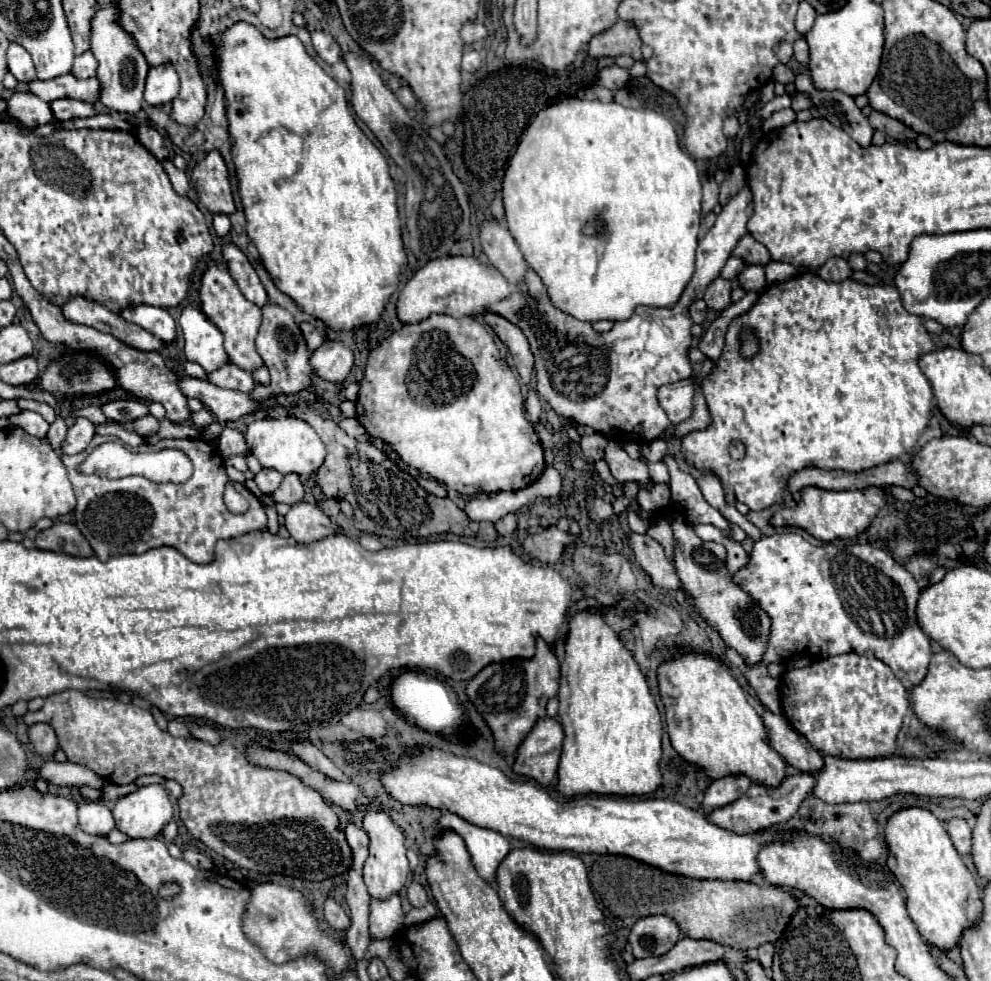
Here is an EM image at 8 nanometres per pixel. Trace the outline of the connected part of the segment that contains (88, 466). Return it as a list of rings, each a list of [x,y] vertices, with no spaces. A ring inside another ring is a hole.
[[[108,442],[102,444],[91,452],[86,462],[78,467],[81,473],[97,474],[100,470],[106,470],[106,478],[124,478],[132,474],[140,474],[152,482],[186,482],[192,476],[192,462],[188,462],[188,456],[180,450],[160,450],[160,452],[132,452],[120,442]]]

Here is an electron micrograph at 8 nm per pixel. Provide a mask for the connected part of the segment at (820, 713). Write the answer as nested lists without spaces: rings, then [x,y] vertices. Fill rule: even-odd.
[[[848,652],[828,656],[804,668],[790,668],[780,678],[782,714],[800,732],[814,750],[836,758],[884,758],[896,752],[896,736],[902,726],[902,718],[908,712],[906,688],[894,676],[894,672],[878,658]]]

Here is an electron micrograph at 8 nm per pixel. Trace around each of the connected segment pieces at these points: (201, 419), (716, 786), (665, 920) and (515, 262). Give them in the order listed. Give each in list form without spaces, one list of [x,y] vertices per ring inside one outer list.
[[[202,408],[200,412],[194,412],[194,414],[192,414],[192,422],[194,422],[194,426],[200,428],[200,430],[202,430],[204,426],[208,426],[212,420],[214,420],[214,418],[212,418],[212,414],[210,414],[206,408]]]
[[[730,774],[730,776],[714,780],[704,794],[702,810],[710,812],[714,808],[722,808],[722,806],[738,800],[748,790],[750,784],[752,784],[752,780],[742,774]]]
[[[668,916],[638,918],[630,930],[628,942],[636,958],[650,958],[666,954],[680,938],[680,928]]]
[[[496,220],[482,224],[480,244],[482,244],[482,250],[488,256],[490,264],[508,282],[518,284],[524,278],[528,264],[526,264],[522,252],[518,250],[518,246],[516,246],[512,234],[508,232],[508,228],[500,226],[500,222],[496,222]]]

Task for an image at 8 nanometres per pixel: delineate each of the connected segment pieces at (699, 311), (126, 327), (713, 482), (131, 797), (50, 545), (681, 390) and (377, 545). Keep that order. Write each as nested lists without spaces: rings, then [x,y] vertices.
[[[696,300],[696,302],[692,302],[692,306],[690,306],[690,316],[692,316],[692,320],[696,322],[696,324],[702,324],[704,320],[706,320],[706,302],[704,300]]]
[[[72,296],[68,302],[62,304],[62,314],[66,320],[74,322],[74,324],[82,324],[82,326],[90,326],[98,332],[104,334],[112,334],[114,338],[122,340],[124,344],[136,348],[136,350],[160,350],[164,348],[164,344],[154,338],[152,334],[148,334],[144,328],[126,322],[120,314],[110,312],[106,306],[88,300],[84,296]]]
[[[714,472],[702,474],[702,476],[698,478],[698,486],[700,486],[706,502],[708,502],[710,506],[714,506],[714,508],[716,508],[722,516],[726,516],[730,522],[734,522],[734,524],[738,524],[740,528],[744,528],[744,532],[746,532],[752,540],[758,540],[758,538],[762,536],[760,530],[758,530],[752,522],[746,520],[746,516],[742,516],[734,506],[728,506],[728,504],[724,502],[724,488],[722,488],[722,482],[720,482],[718,474],[714,474]]]
[[[162,784],[142,786],[132,794],[120,796],[112,812],[116,828],[130,838],[154,838],[174,818],[170,794]]]
[[[58,522],[52,528],[40,532],[36,536],[36,548],[60,552],[68,556],[92,556],[94,554],[92,546],[80,534],[80,530],[68,522]]]
[[[694,380],[680,382],[680,386],[664,386],[660,390],[660,406],[668,414],[674,424],[690,418],[692,414],[692,396],[694,396]]]
[[[366,533],[360,536],[359,542],[364,549],[369,551],[379,551],[386,546],[382,539]]]

